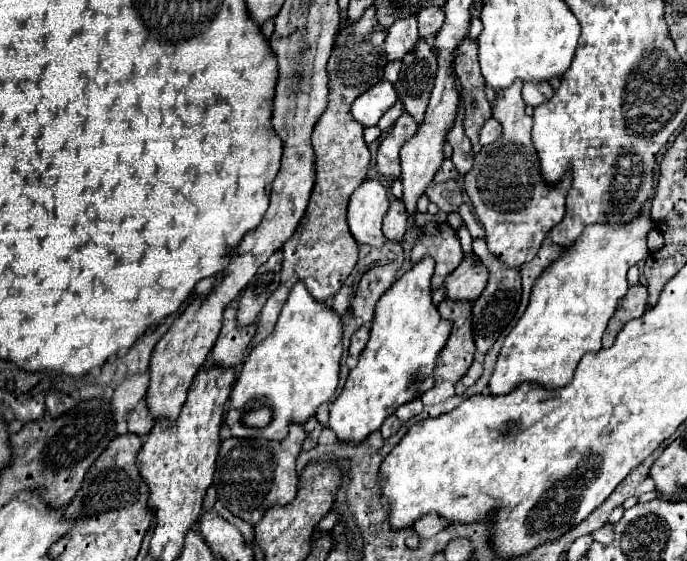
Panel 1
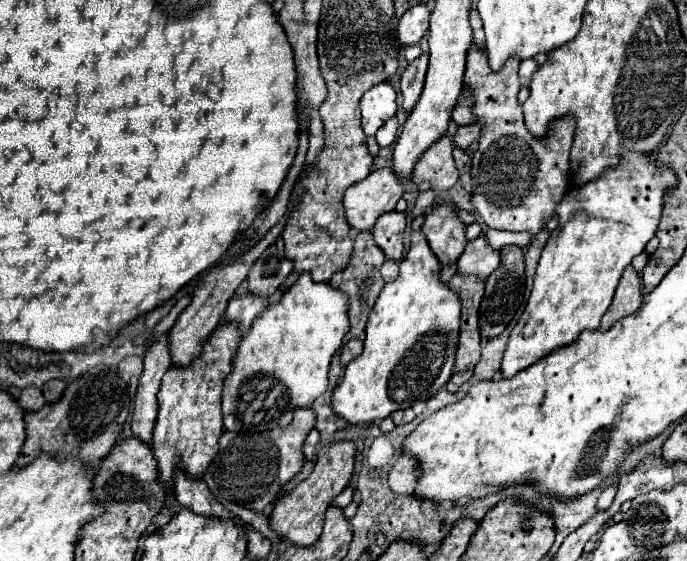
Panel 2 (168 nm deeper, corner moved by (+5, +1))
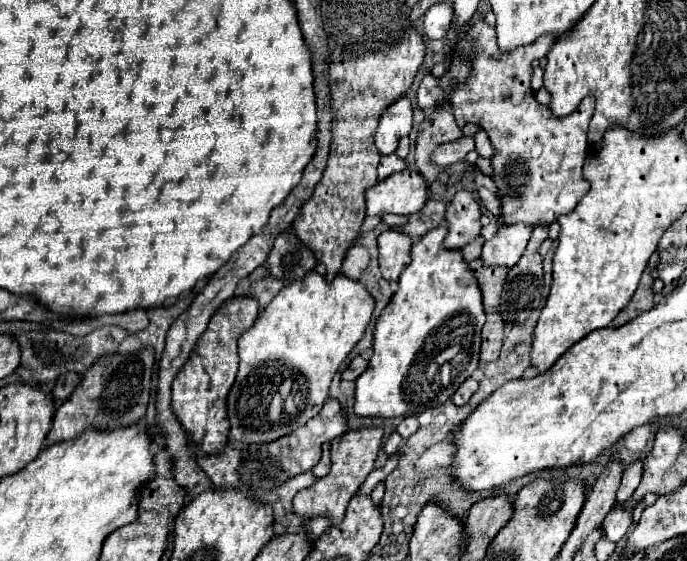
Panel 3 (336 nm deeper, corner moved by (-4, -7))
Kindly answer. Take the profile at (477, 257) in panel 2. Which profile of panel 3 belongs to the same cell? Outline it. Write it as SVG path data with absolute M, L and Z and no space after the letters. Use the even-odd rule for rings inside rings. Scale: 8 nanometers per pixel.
M528 224L502 226L498 230L498 234L484 244L482 262L484 264L502 264L502 266L512 268L520 260L526 244L530 240L530 234L532 234L532 228Z

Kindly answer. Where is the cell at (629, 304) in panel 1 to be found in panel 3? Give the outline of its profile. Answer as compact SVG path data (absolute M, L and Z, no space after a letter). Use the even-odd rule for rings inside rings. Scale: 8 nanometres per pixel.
M646 268L644 274L642 274L642 280L640 280L640 286L634 294L634 298L630 300L630 304L614 318L612 326L624 326L626 322L634 320L636 316L640 316L642 312L648 312L650 308L654 308L654 292L652 292L652 282L654 282L654 276L652 276L652 270Z

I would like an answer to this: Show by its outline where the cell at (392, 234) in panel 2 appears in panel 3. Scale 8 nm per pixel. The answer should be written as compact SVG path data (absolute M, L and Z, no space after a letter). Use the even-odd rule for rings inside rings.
M390 228L378 236L380 272L388 282L396 282L400 272L410 264L410 248L412 238L400 230Z

